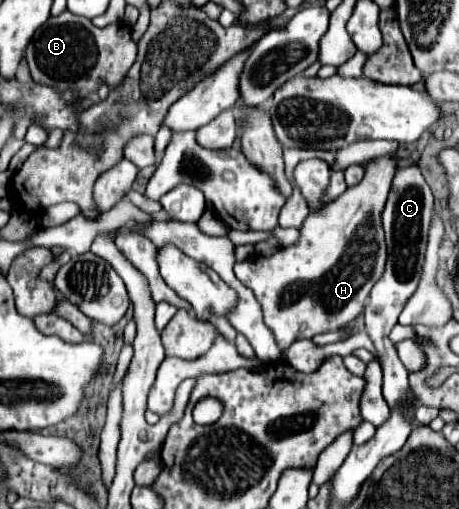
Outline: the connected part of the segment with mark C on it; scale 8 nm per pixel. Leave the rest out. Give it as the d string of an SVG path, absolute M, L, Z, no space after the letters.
M417 164L399 168L395 172L389 200L383 210L383 228L385 228L385 240L387 240L387 268L379 282L373 286L369 294L369 302L365 308L365 330L381 356L381 368L383 368L383 398L387 404L399 406L409 402L411 392L409 388L409 370L399 360L395 346L387 338L391 328L397 324L397 316L403 310L403 304L411 298L411 292L415 292L419 284L419 274L425 258L425 246L427 246L427 232L429 222L433 218L433 194L429 184L425 182L421 168Z

